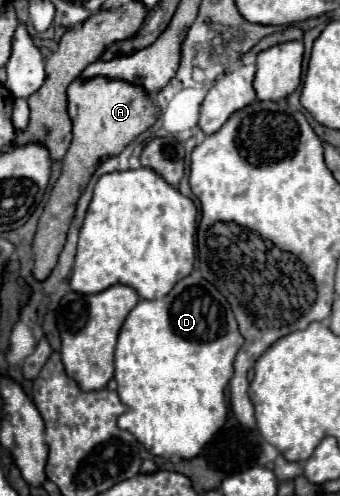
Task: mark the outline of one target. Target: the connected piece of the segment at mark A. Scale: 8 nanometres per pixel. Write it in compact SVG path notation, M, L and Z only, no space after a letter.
M94 76L86 80L74 80L68 86L68 112L74 124L72 144L62 160L62 174L54 184L50 200L38 222L34 236L34 276L44 280L56 266L58 254L66 242L68 226L76 212L78 198L86 190L88 180L96 172L102 160L118 156L138 134L148 130L158 114L152 96L142 84L132 84L126 80L110 80L106 76Z

